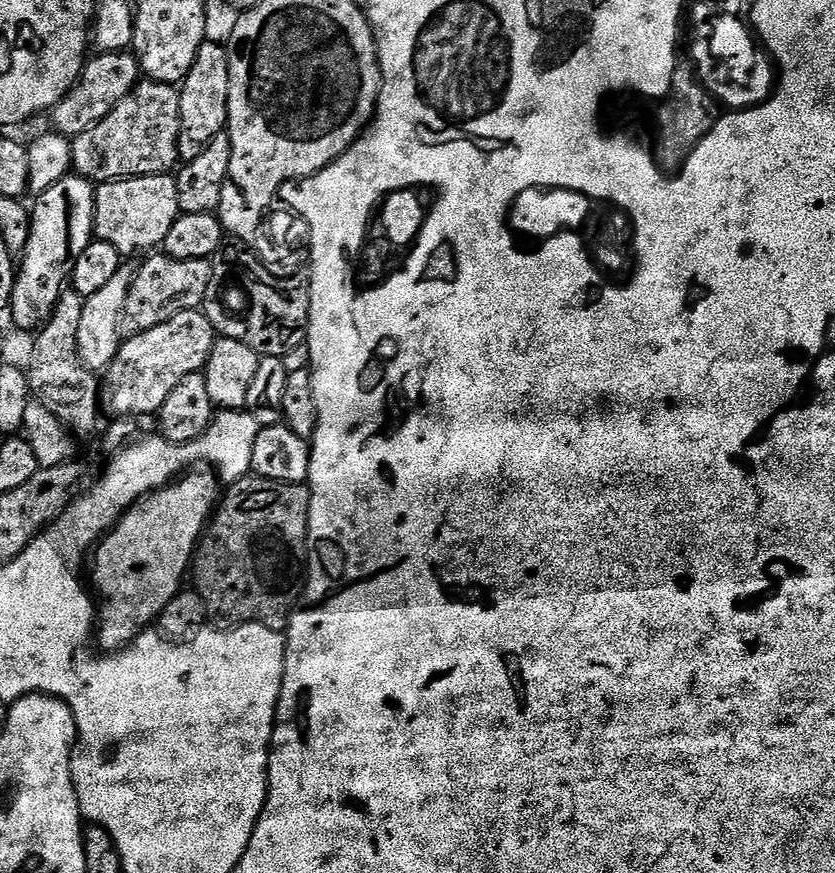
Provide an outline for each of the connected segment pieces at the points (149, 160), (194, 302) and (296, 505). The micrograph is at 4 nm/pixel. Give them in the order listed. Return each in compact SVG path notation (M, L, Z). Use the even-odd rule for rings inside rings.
M144 78L129 96L106 114L106 118L102 118L102 122L72 140L72 167L93 182L126 180L130 176L162 176L171 173L180 160L179 133L179 91L173 85Z
M152 254L145 260L148 261L142 266L139 265L134 282L130 286L130 294L126 296L122 328L128 334L154 330L154 326L170 322L174 314L197 311L203 305L206 290L210 290L211 259L175 260L173 256Z
M255 474L243 476L237 484L231 485L227 491L225 496L223 493L196 550L194 557L195 591L199 592L201 598L206 602L208 621L217 631L228 631L229 628L239 627L241 624L263 624L270 630L283 633L288 620L300 603L301 596L304 595L304 585L308 578L308 519L310 518L312 494L308 491L307 483L283 484L277 480L267 480L264 476Z

